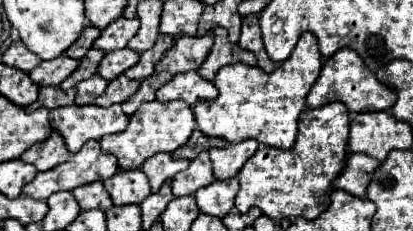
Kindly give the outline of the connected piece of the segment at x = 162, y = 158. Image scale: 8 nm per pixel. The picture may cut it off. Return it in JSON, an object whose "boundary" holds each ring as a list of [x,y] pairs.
{"boundary":[[[156,153],[156,157],[148,157],[148,161],[144,161],[144,165],[142,165],[142,171],[150,179],[152,193],[156,193],[164,181],[168,181],[176,173],[184,171],[188,167],[188,163],[190,163],[188,159],[172,159],[170,153]]]}

